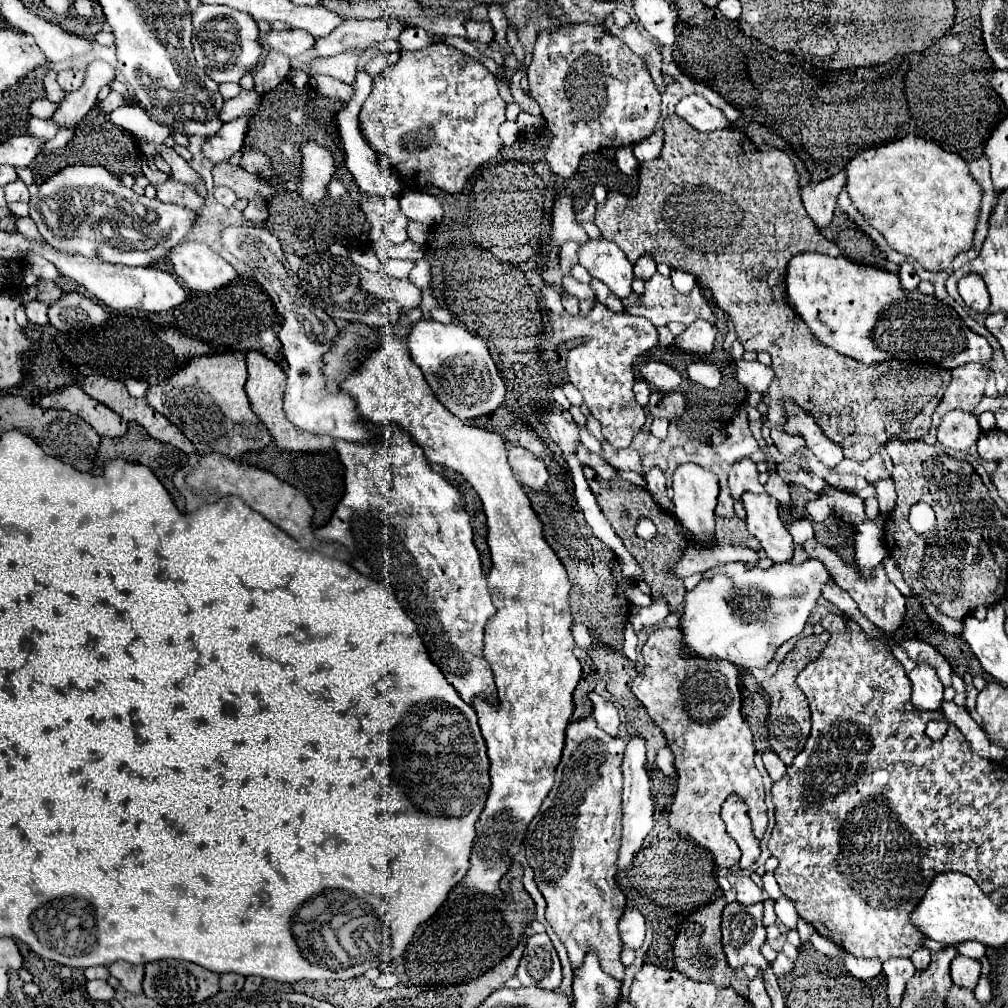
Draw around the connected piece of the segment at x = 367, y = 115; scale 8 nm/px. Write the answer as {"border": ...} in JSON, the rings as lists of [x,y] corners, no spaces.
{"border":[[[438,42],[414,52],[400,50],[400,60],[374,78],[372,92],[358,114],[358,128],[366,144],[394,166],[404,186],[436,186],[444,192],[458,194],[478,166],[500,154],[502,140],[498,126],[506,120],[504,110],[506,104],[498,94],[494,76],[472,56]]]}

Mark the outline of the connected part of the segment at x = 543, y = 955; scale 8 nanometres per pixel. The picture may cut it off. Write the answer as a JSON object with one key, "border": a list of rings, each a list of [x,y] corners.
{"border":[[[534,934],[528,938],[516,976],[522,986],[540,986],[546,990],[560,988],[562,968],[548,934]]]}

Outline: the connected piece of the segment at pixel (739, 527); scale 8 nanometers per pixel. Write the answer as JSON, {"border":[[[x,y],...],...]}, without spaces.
{"border":[[[716,516],[715,538],[718,545],[742,544],[750,548],[760,548],[760,542],[756,542],[756,538],[748,534],[744,520],[738,516],[732,518]]]}

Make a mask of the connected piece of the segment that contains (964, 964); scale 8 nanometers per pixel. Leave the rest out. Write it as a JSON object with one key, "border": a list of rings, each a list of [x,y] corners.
{"border":[[[956,956],[950,964],[950,974],[952,974],[952,982],[956,986],[974,990],[980,980],[980,962],[966,958],[966,956]]]}

